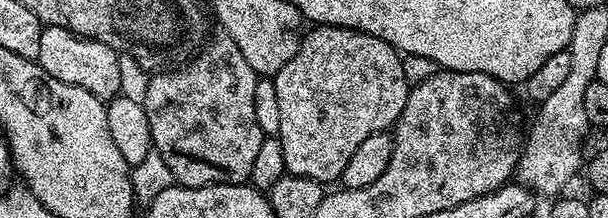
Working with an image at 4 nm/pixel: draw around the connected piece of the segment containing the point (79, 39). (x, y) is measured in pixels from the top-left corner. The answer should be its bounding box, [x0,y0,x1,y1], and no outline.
[37,27,120,102]

